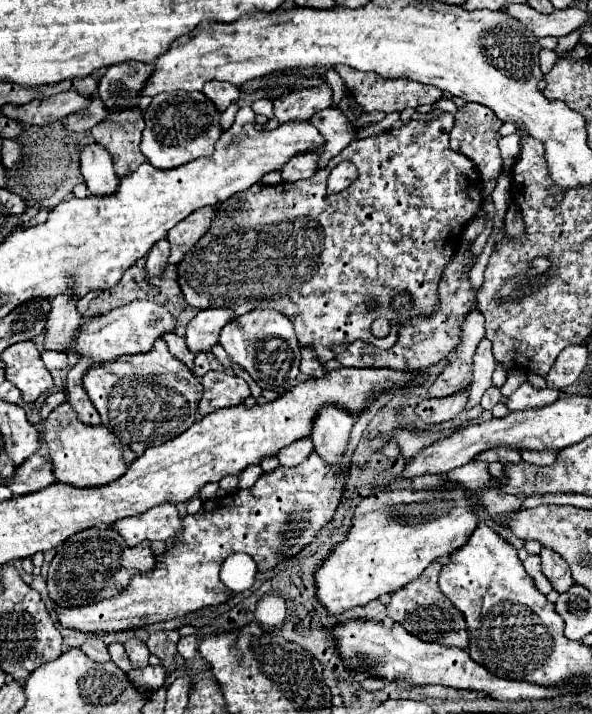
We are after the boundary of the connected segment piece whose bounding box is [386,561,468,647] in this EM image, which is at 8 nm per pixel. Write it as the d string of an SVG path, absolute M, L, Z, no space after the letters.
M434 561L416 581L408 583L406 587L390 593L390 601L386 605L386 615L394 621L398 621L408 633L420 637L422 641L432 641L448 647L466 647L468 635L466 635L466 621L462 613L442 595L438 589L438 573L440 563Z

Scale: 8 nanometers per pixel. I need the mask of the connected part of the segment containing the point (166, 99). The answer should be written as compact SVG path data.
M202 91L188 93L160 93L144 111L146 129L142 133L140 149L148 163L156 169L174 169L198 157L214 153L214 143L220 137L220 111L204 97Z

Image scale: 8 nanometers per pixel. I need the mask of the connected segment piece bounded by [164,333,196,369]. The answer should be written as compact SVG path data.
M166 333L164 341L166 341L166 345L168 345L168 349L170 349L172 355L176 355L188 369L194 369L194 357L196 355L188 351L188 347L184 343L184 337L180 337L176 333Z

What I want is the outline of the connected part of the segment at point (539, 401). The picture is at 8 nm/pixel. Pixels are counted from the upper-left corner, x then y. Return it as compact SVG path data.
M520 385L510 397L508 397L508 411L524 411L524 409L538 409L540 405L550 405L560 397L558 389L534 389L530 385Z

